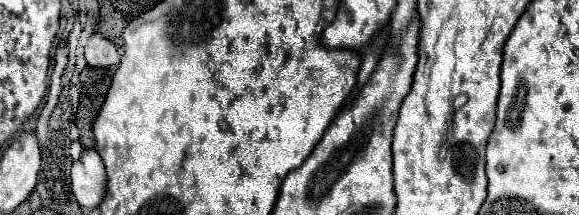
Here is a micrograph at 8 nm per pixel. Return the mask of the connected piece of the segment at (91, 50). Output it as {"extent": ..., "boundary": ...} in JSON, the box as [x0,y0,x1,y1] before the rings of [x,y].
{"extent":[84,33,120,67],"boundary":[[[100,33],[92,35],[84,47],[84,57],[90,67],[112,67],[120,63],[120,53],[112,41],[104,39]]]}

